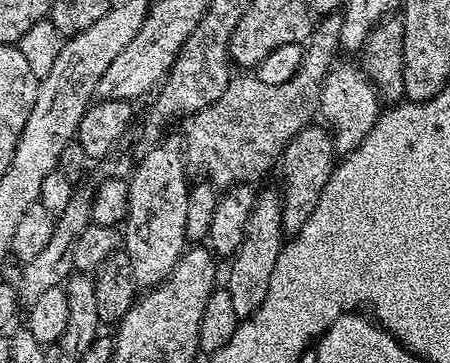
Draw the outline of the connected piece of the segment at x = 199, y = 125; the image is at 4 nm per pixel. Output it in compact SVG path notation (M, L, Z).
M307 58L307 59L304 59L302 67L299 68L298 72L296 72L295 77L292 78L292 80L290 80L289 82L281 82L277 86L269 86L269 82L261 82L259 79L256 78L256 76L254 74L235 74L235 75L232 75L230 82L228 82L228 84L227 84L227 89L225 90L225 94L221 94L221 98L217 98L217 102L213 102L213 106L209 106L205 110L201 110L200 112L195 113L194 116L190 117L189 124L191 124L191 126L187 130L187 132L188 132L187 142L185 141L185 160L186 160L186 163L188 165L190 165L190 167L192 169L194 169L193 167L195 167L197 171L204 172L204 174L208 176L208 177L207 176L204 176L204 177L206 177L206 179L208 181L210 181L210 183L212 185L214 185L214 187L216 189L219 189L219 190L222 190L222 188L229 187L230 184L247 184L250 182L250 180L261 179L262 176L265 175L266 172L269 171L270 168L274 166L274 164L276 167L276 165L278 165L280 163L281 157L283 155L283 151L285 150L285 146L289 143L289 141L291 141L292 138L294 138L295 135L301 129L306 128L308 124L312 123L312 121L314 121L316 119L317 113L319 111L319 99L320 99L320 96L322 94L323 80L326 79L328 71L329 71L329 64L326 64L325 61L323 61L323 60L311 60L311 58Z

